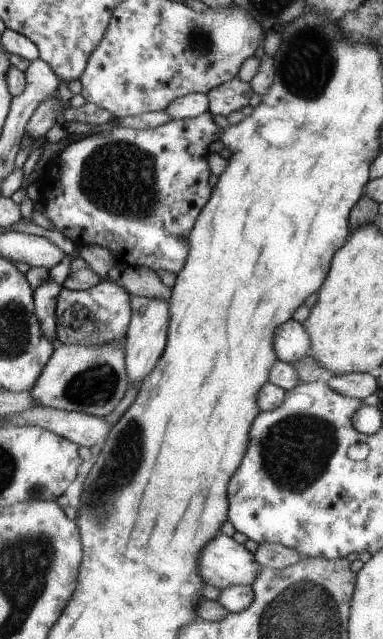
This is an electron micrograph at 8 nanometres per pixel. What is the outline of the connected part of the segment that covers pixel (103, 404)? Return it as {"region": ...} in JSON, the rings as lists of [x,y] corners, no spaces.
{"region":[[[122,340],[104,345],[57,346],[26,391],[40,407],[106,416],[124,396],[129,380],[125,371]]]}

